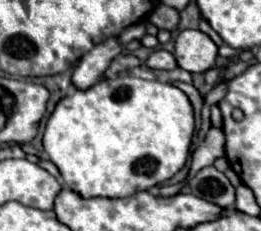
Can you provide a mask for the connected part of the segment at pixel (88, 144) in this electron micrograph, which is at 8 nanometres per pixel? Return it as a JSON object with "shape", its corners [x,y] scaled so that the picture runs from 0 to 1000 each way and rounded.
{"shape":[[[475,320],[238,424],[176,528],[161,623],[261,823],[314,857],[483,857],[659,771],[720,693],[736,580],[743,485],[697,390]]]}

